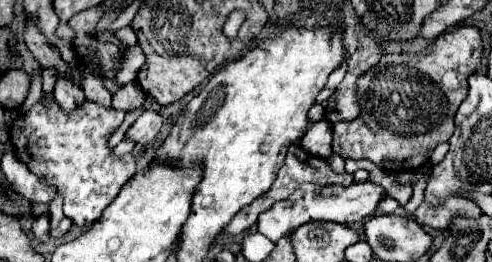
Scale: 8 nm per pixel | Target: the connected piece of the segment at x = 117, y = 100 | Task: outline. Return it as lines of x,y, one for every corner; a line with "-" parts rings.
137,83
123,85
111,99
111,105
121,111
131,111
135,107
141,107
145,103
145,93

